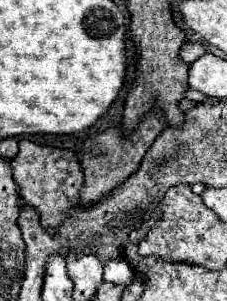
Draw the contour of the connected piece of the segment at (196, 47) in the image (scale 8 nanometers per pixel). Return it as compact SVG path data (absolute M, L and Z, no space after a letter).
M187 42L187 44L183 44L183 48L179 52L183 62L187 62L187 64L193 64L203 54L205 54L205 46L201 42Z

